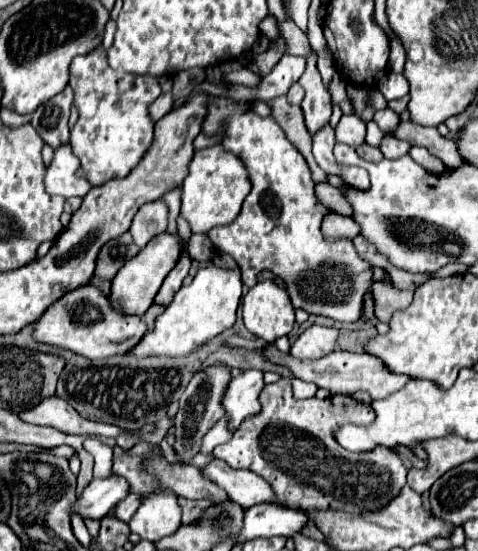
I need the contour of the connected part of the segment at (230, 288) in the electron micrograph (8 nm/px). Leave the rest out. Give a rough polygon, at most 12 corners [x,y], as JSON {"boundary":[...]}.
{"boundary":[[200,268],[132,348],[186,356],[232,328],[240,268]]}

